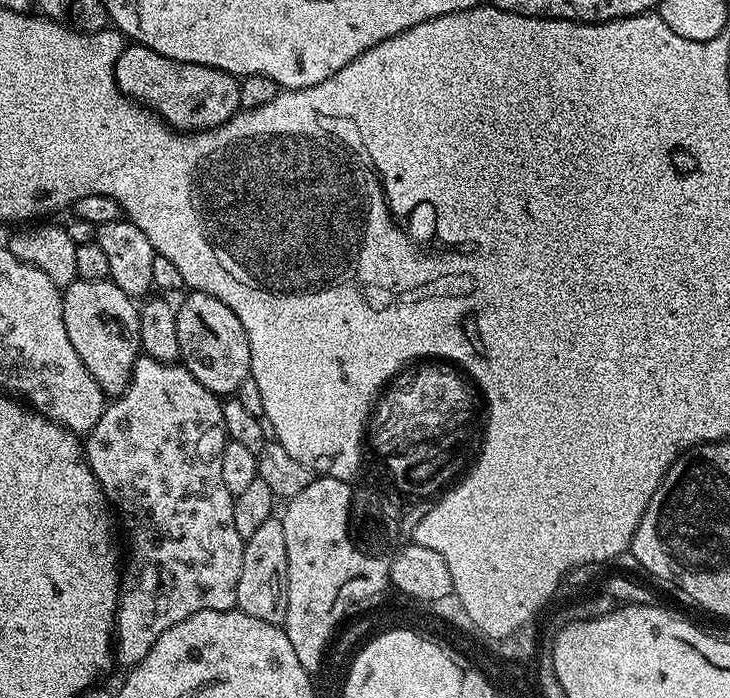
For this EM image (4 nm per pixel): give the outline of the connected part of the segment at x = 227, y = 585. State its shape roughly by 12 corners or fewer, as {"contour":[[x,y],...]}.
{"contour":[[137,355],[87,433],[128,535],[114,660],[236,607],[221,397]]}

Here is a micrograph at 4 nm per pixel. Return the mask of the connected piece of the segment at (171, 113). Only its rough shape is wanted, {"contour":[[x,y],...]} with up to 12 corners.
{"contour":[[141,44],[118,54],[121,94],[181,134],[241,111],[237,77]]}

